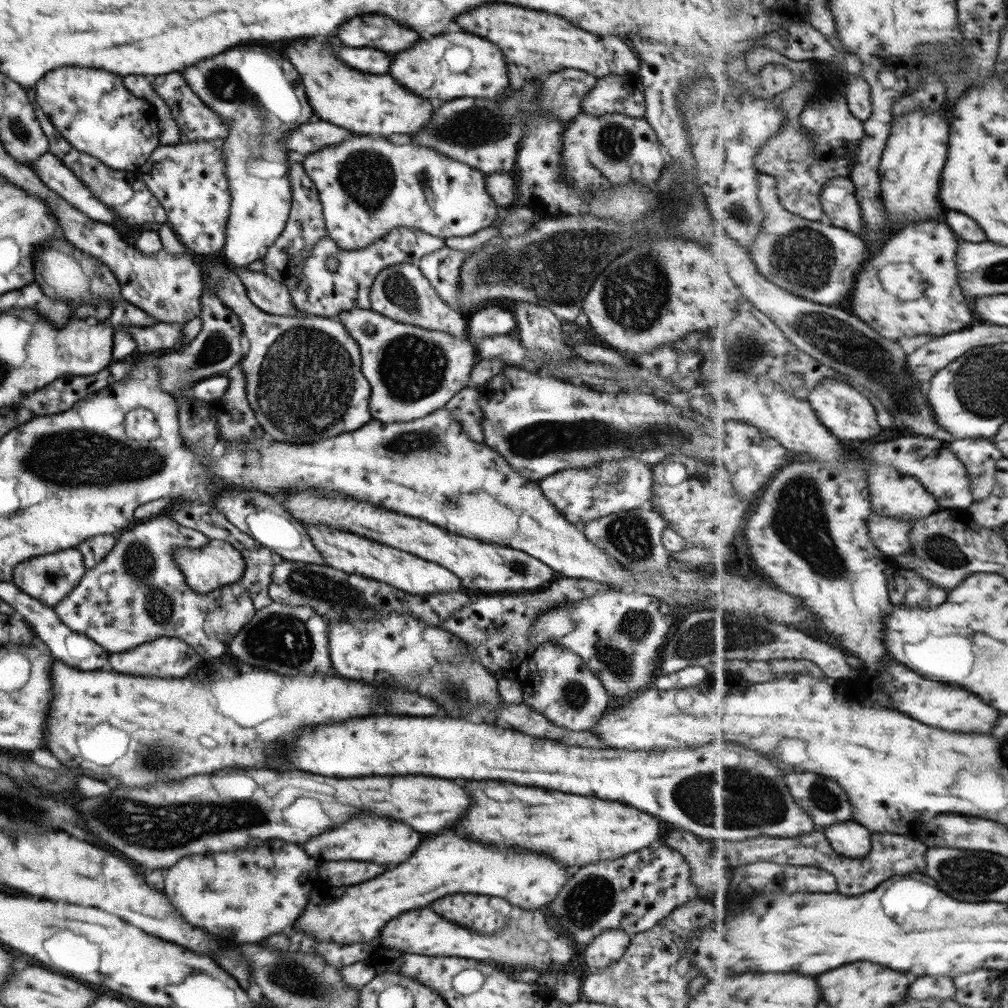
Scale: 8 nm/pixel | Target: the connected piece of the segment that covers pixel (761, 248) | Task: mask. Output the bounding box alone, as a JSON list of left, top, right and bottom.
[750,173,868,306]

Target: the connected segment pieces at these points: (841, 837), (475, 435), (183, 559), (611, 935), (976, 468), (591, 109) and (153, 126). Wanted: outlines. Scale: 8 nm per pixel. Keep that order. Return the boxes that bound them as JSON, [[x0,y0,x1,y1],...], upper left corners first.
[[823,821,873,858],[443,386,483,443],[172,538,246,594],[584,928,629,968],[951,439,1004,500],[580,75,644,118],[31,66,158,171]]

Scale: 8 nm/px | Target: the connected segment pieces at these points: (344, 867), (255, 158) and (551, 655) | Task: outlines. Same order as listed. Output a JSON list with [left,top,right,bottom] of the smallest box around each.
[[319,860,385,886],[179,46,311,267],[521,641,606,732]]

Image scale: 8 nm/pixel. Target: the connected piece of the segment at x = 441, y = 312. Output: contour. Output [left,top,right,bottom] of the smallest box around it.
[368,262,466,339]

